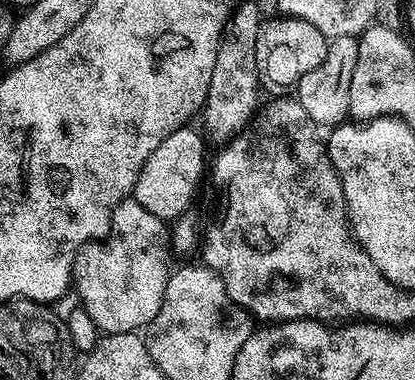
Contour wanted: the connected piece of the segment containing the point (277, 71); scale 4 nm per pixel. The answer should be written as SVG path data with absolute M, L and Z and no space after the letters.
M274 18L264 23L257 38L257 70L259 82L264 89L271 91L275 98L282 97L290 90L298 89L301 78L309 74L321 62L325 62L325 54L329 43L328 37L317 30L317 26L309 26L304 20L290 18Z

